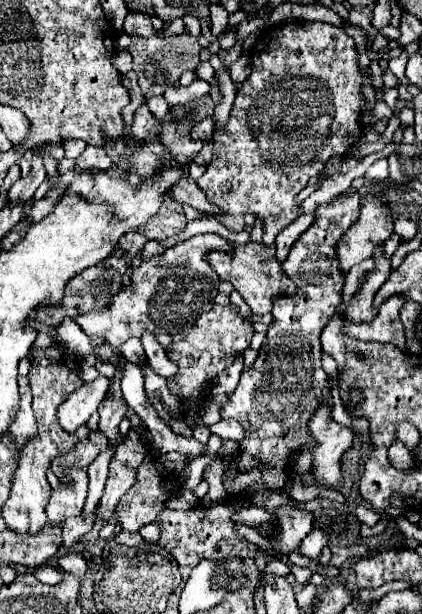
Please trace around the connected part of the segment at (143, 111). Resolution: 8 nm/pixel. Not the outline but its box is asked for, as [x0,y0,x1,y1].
[132,103,156,141]

